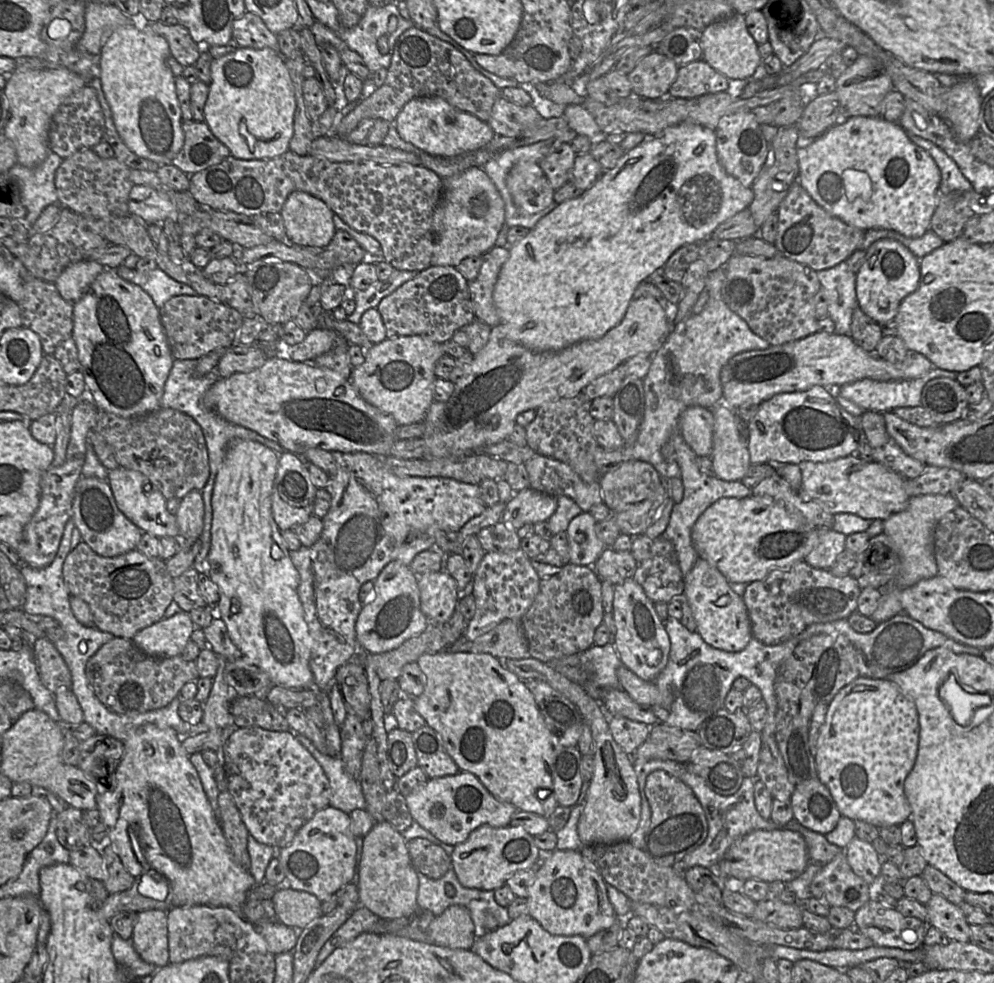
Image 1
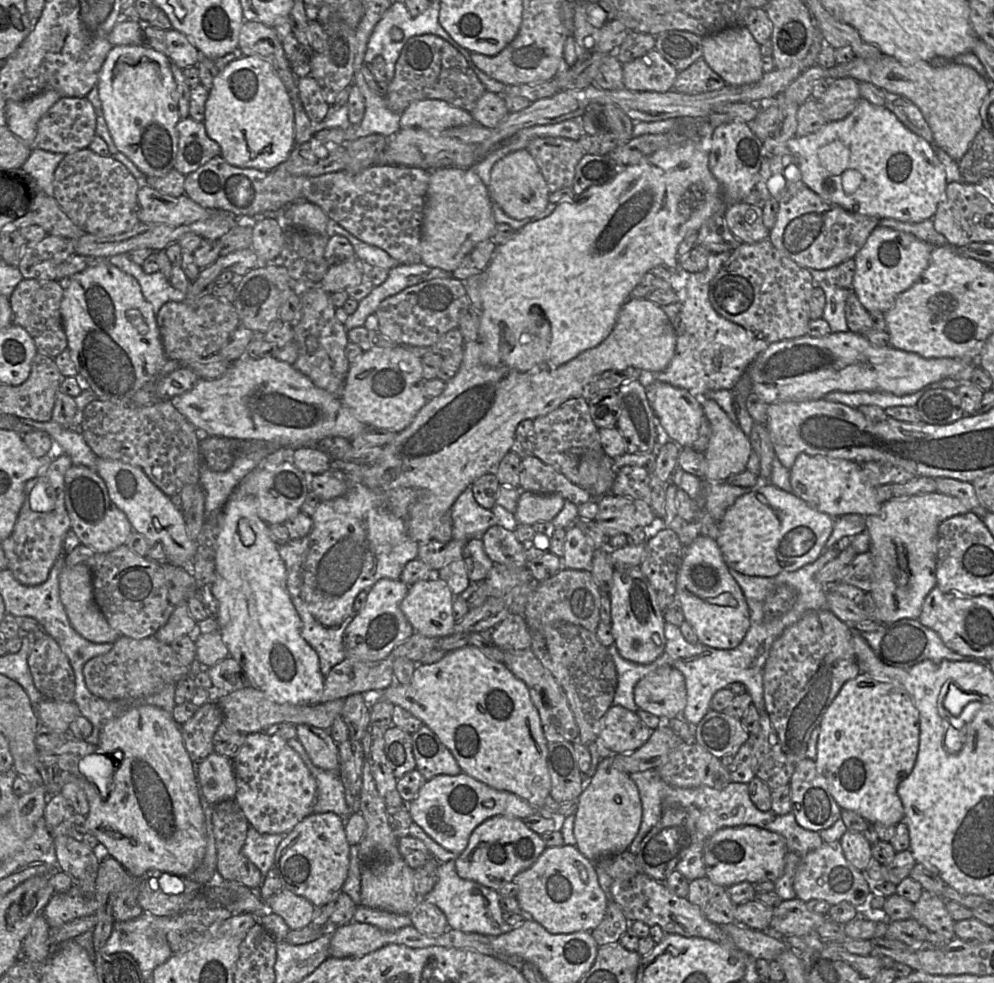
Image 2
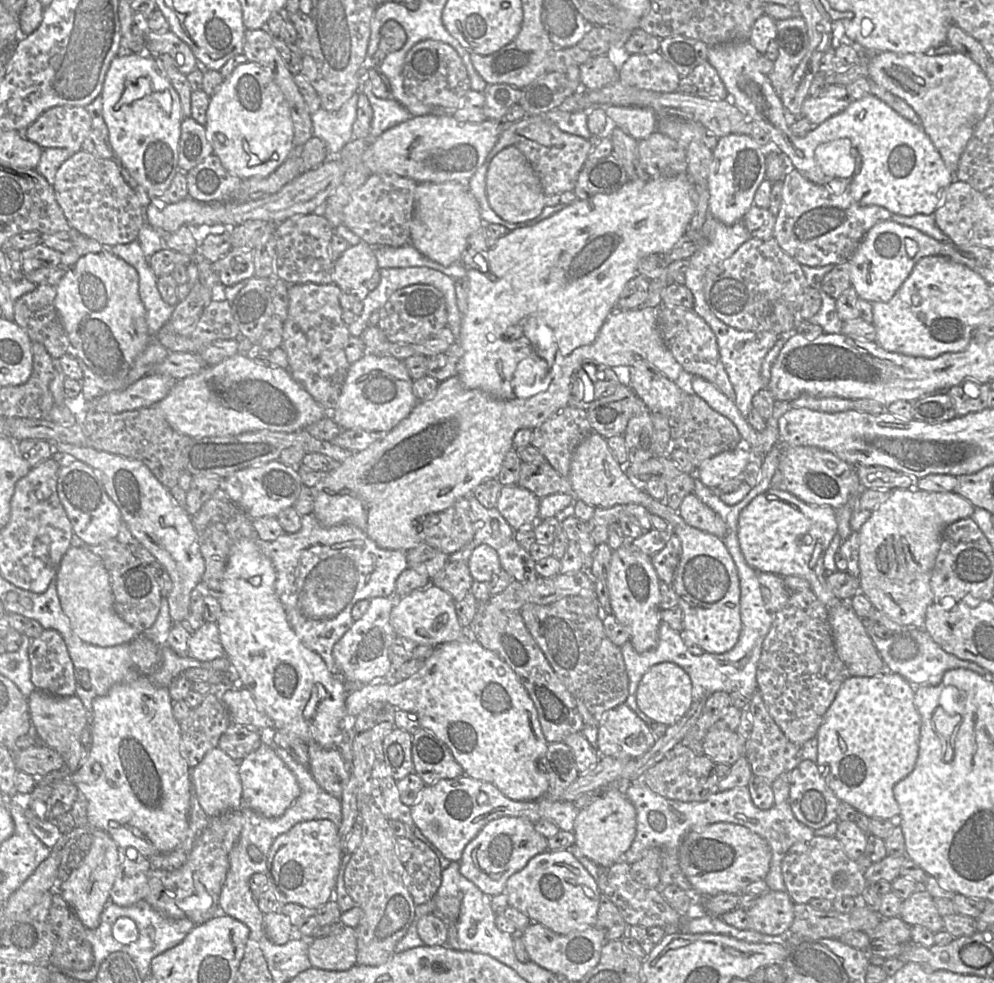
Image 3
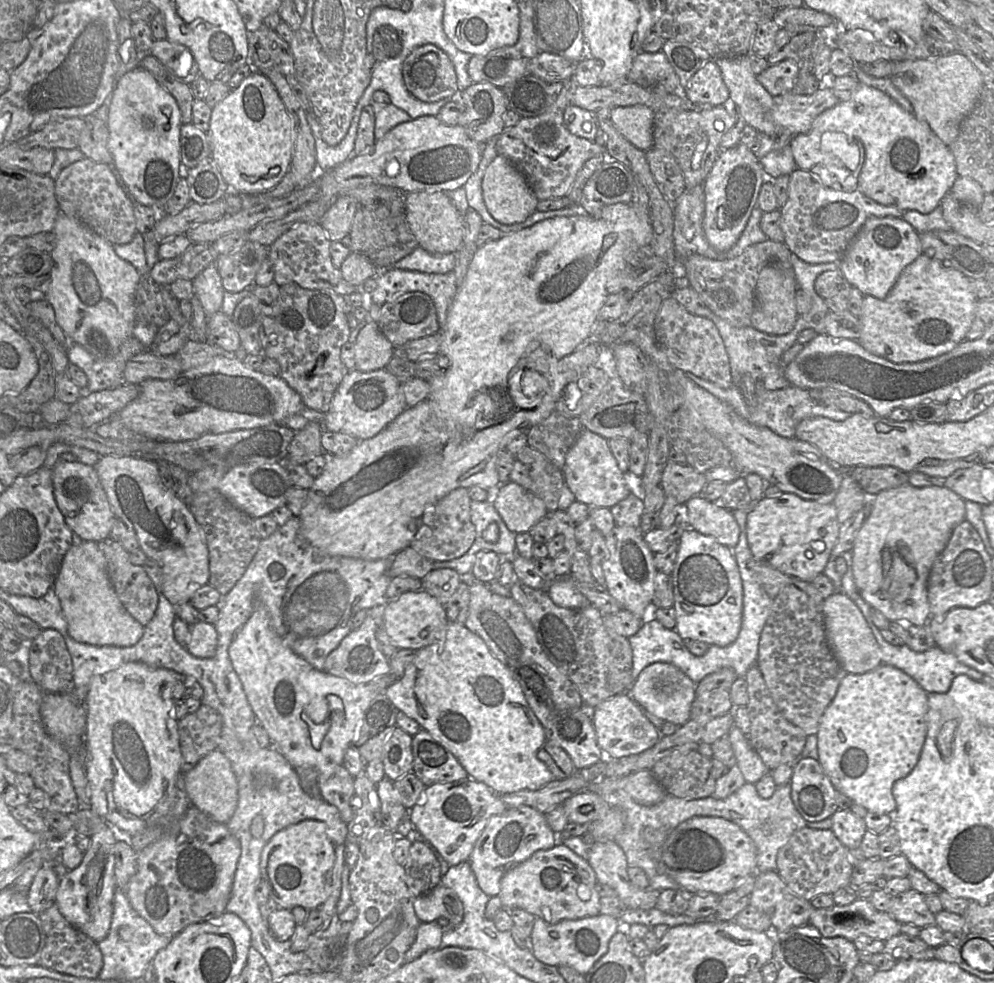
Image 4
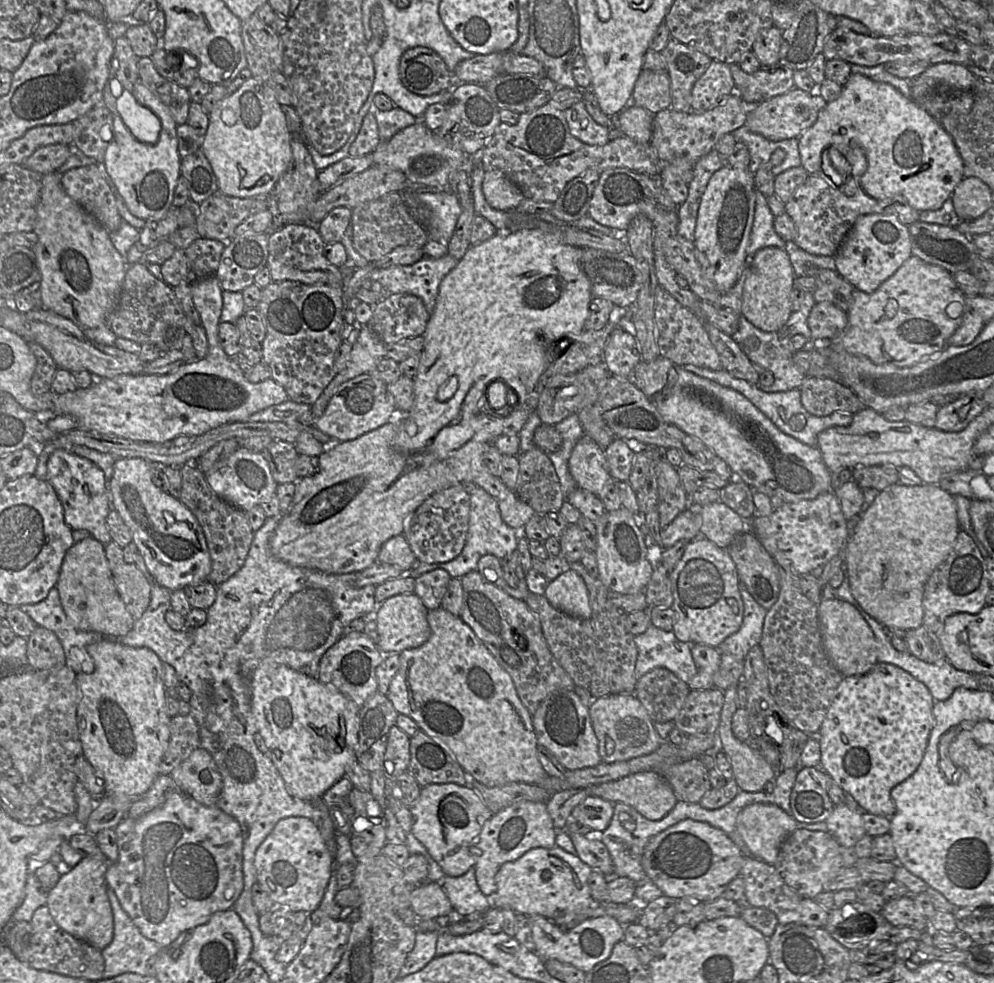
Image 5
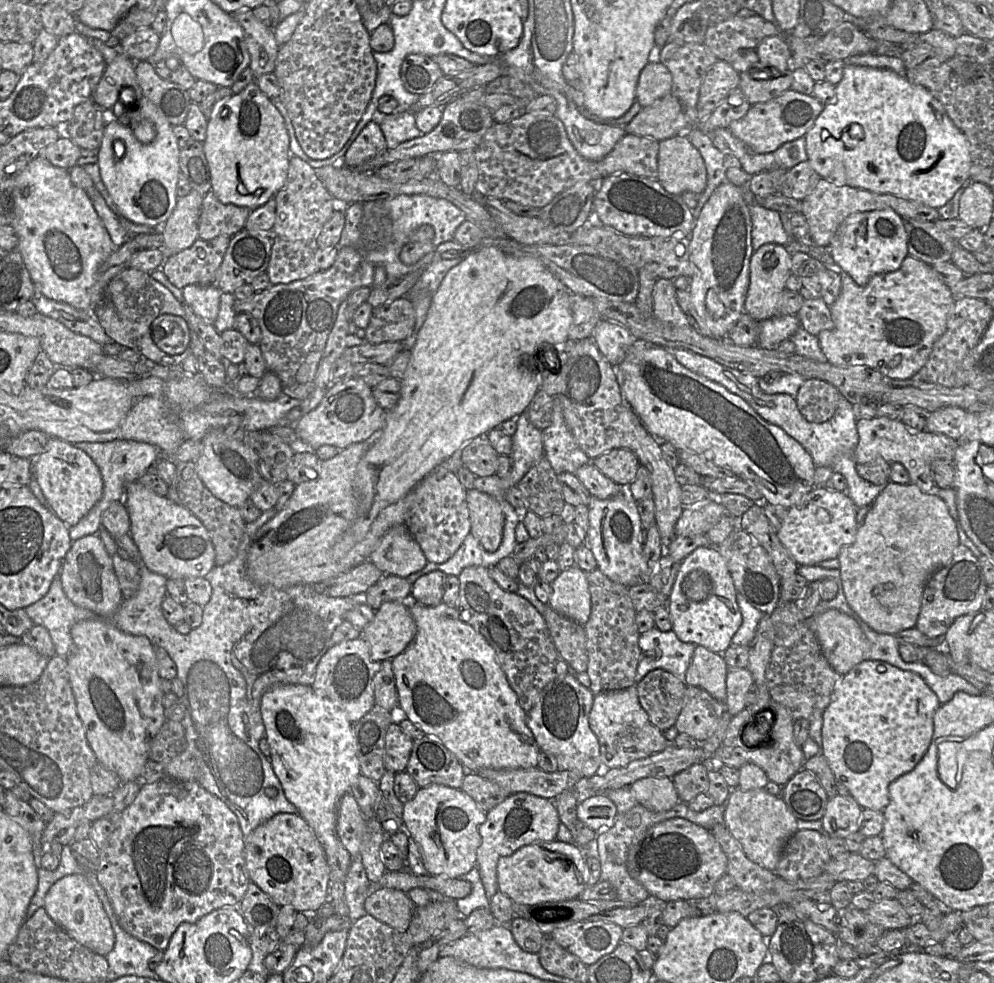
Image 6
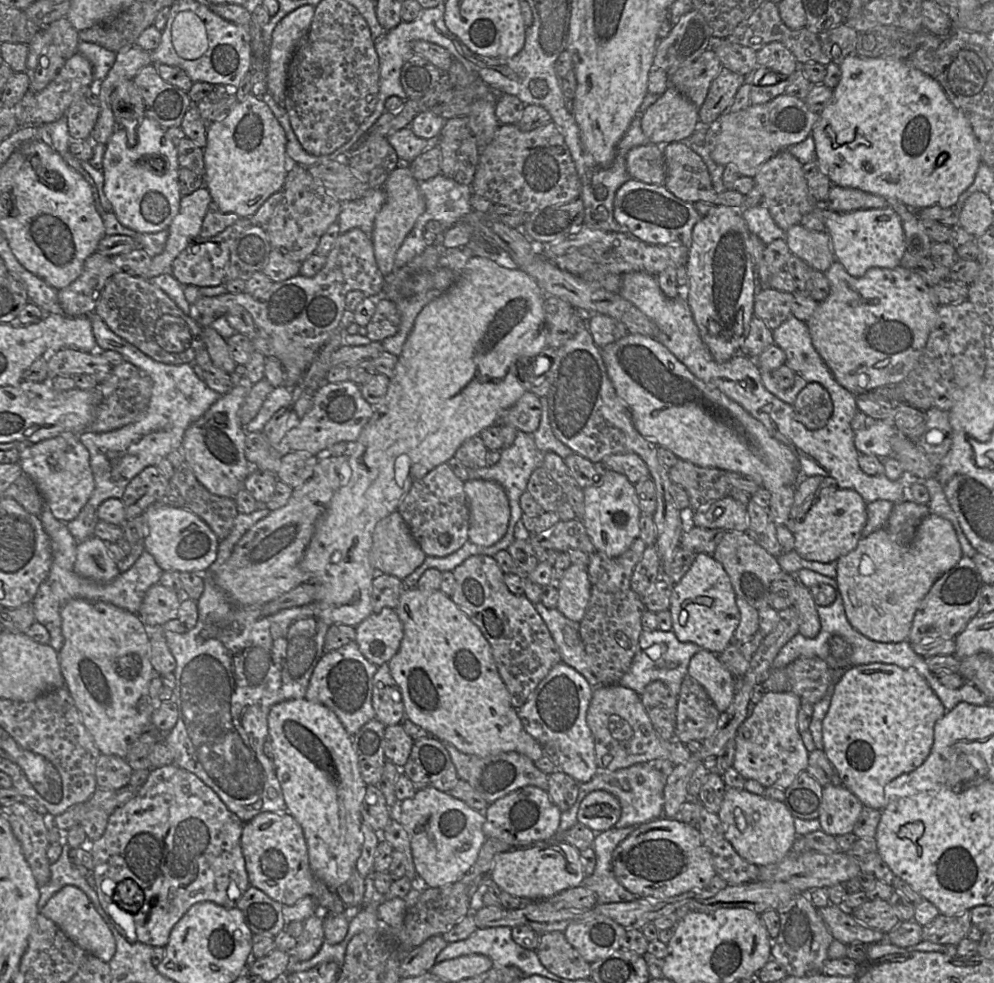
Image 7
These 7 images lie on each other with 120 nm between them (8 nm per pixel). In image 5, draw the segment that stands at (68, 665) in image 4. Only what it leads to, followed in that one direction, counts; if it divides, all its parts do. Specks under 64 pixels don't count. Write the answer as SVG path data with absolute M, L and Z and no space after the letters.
M37 626L27 638L27 662L31 669L43 670L66 664L63 647L55 633Z

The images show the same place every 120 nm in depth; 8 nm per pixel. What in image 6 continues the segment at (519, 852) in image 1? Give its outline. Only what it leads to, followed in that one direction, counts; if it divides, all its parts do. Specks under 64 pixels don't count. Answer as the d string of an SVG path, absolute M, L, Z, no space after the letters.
M526 792L509 795L503 802L487 812L485 822L479 826L482 842L477 850L476 868L489 901L498 891L498 860L534 842L556 840L559 824L558 812L552 800Z

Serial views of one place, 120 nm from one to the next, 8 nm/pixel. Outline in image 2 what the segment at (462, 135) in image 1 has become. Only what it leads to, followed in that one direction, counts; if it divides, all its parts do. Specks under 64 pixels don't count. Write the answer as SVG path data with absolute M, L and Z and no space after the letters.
M442 100L412 102L401 114L401 128L443 131L476 123L470 112Z

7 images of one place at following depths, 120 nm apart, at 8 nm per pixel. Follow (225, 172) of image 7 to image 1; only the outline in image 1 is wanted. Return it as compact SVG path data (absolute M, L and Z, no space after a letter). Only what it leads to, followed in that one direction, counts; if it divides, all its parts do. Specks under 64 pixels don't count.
M236 47L231 53L213 59L210 68L211 82L203 109L204 121L233 157L242 160L264 160L289 150L289 142L293 136L296 101L284 60L279 52L270 48L255 50L244 47Z

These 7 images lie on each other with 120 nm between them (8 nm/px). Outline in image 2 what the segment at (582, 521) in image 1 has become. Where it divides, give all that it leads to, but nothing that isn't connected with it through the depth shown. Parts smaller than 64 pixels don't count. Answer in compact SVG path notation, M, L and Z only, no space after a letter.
M576 525L567 528L562 568L591 571L594 555L592 542Z

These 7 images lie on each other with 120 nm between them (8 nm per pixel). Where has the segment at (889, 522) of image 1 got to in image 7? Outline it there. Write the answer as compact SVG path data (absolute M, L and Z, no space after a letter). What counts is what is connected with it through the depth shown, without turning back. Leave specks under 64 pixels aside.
M930 513L925 519L921 521L919 526L917 527L917 531L912 542L907 545L901 545L893 541L885 527L871 533L866 537L862 536L862 538L858 542L858 545L852 551L841 556L836 561L837 574L835 580L843 600L844 610L849 623L855 630L860 632L862 635L877 642L901 642L907 640L911 630L914 615L920 603L927 595L935 581L940 578L944 573L952 569L959 562L962 556L963 553L961 545L951 522L941 516L932 513Z

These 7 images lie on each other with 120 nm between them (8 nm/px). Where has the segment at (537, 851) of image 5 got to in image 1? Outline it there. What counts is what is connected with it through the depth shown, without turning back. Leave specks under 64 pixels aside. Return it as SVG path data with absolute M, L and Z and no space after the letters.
M555 849L554 851L540 850L540 859L538 860L537 864L536 877L534 882L529 887L529 893L526 899L529 907L529 916L537 920L545 930L547 930L549 933L553 935L564 935L564 936L580 935L588 939L594 934L598 933L599 931L602 931L612 926L617 919L623 919L623 918L618 918L614 910L614 907L612 906L608 898L607 883L604 881L602 875L595 868L595 866L580 853L580 850L557 850L557 849Z

